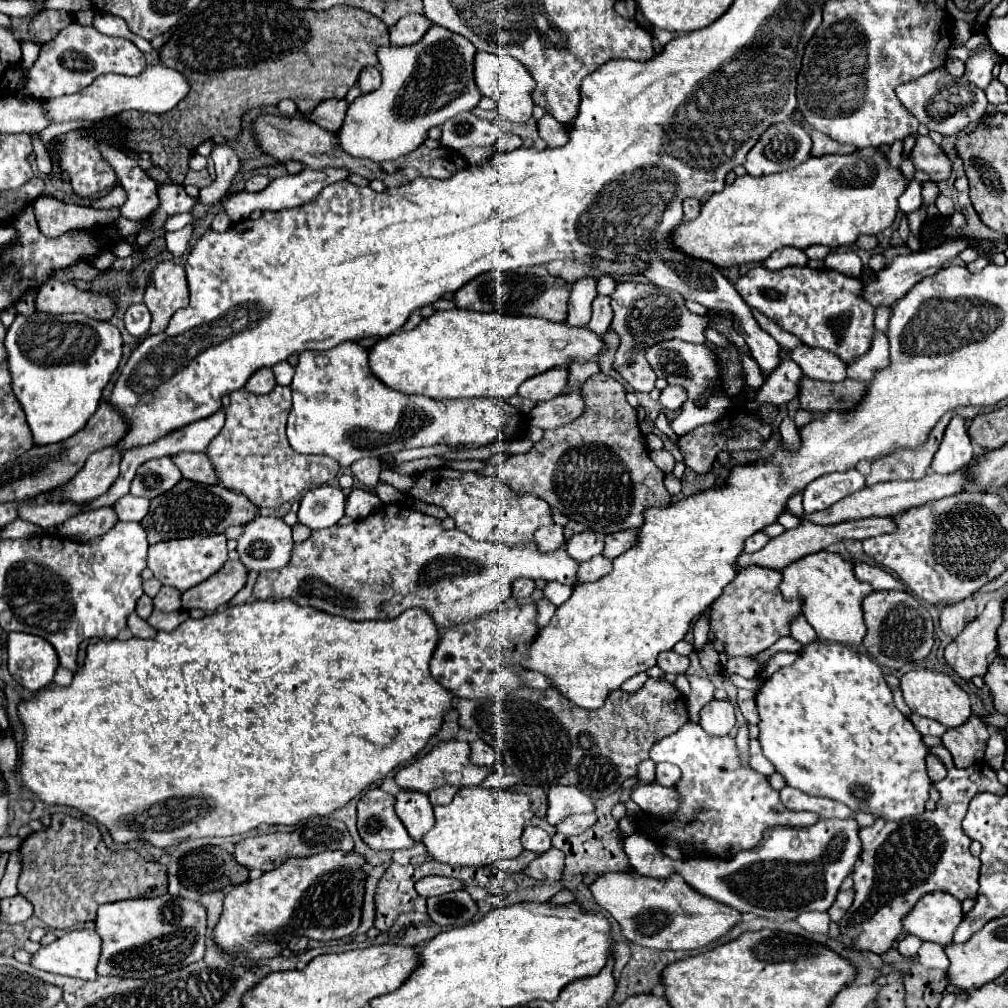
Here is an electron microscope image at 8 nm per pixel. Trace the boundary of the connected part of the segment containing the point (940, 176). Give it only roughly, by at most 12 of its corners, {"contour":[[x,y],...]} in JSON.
{"contour":[[918,137],[912,151],[916,169],[934,183],[952,175],[952,161],[928,137]]}

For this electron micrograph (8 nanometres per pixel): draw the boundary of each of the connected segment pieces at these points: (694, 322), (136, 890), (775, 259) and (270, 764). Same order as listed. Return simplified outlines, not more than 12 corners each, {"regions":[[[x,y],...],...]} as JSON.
{"regions":[[[618,283],[614,371],[648,393],[656,375],[646,347],[682,337],[704,343],[708,317],[678,291]],[[52,815],[20,847],[18,891],[50,929],[168,891],[166,865]],[[794,247],[776,250],[764,261],[770,271],[804,267],[806,253]],[[418,607],[98,641],[18,775],[116,843],[330,815],[442,729]]]}

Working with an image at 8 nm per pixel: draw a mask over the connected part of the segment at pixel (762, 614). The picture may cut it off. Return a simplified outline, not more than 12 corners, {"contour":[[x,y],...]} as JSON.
{"contour":[[742,569],[712,603],[728,657],[758,655],[800,613],[780,571]]}

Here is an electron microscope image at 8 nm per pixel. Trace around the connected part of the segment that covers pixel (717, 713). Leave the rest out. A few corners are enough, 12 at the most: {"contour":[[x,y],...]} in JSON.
{"contour":[[712,701],[700,711],[700,725],[726,735],[736,723],[730,701]]}

